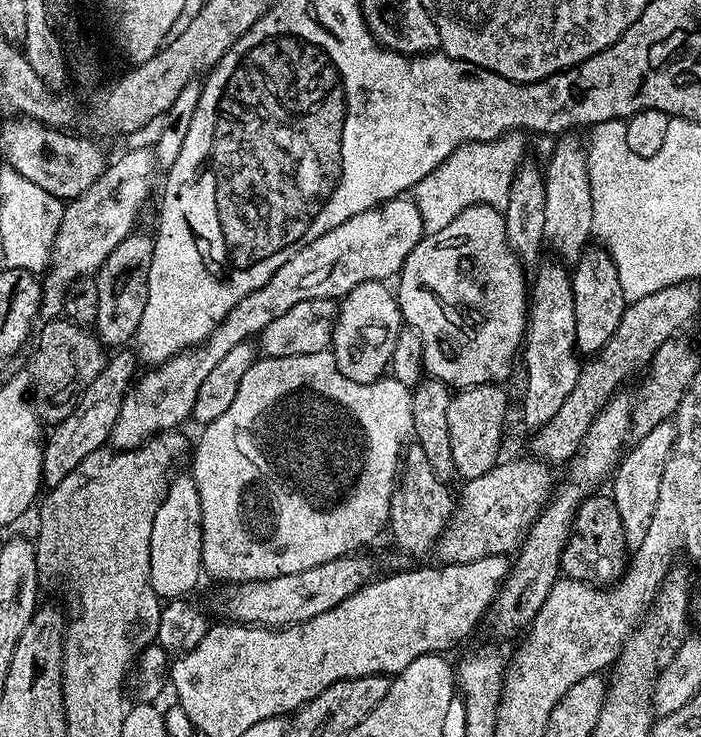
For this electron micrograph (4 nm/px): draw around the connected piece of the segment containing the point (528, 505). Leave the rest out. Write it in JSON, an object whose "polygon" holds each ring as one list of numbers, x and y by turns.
{"polygon":[[505,459,486,474,463,481,460,496,458,492,458,507,453,511,452,519,449,520,448,527,440,535,434,549,435,555,440,555,440,564,473,564,478,558,508,556,519,549,524,542,524,535,532,528,532,523,540,516,544,504,548,502,554,490,551,467,538,459,527,459]]}

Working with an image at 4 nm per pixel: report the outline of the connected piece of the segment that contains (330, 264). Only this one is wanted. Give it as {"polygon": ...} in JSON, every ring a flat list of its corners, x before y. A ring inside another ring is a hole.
{"polygon":[[397,198,386,200,383,204,378,204,375,208,366,210,362,214,354,214,354,218,346,218,346,222,342,222,342,226,334,226,334,230,322,234,322,238,314,238,314,242,310,242,310,246,302,246,302,250,298,250,298,254,294,254,294,258,290,258,290,262,282,262,282,266,278,266,278,270,274,270,274,274,270,278,270,282,266,282,266,286,246,294,246,298,242,298,242,302,238,302,238,306,234,306,234,310,228,312,228,317,208,335,208,339,204,343,179,352,178,355,170,357,166,362,149,367,148,373,141,380,139,377,129,387,120,407,118,422,114,422,111,447,116,450,138,448,145,444,149,438,155,436,157,432,171,432,179,429,180,423,184,419,187,421,192,415,194,398,198,398,198,389,202,387,202,381,210,374,210,370,214,370,214,365,228,351,234,350,234,346,255,337,266,326,270,326,270,322,274,322,274,318,282,318,282,314,286,314,286,310,298,306,298,302,310,302,310,298,326,298,327,300,343,298,347,292,354,290,354,286,358,286,362,282,391,281,391,276,393,279,406,262,410,250,414,250,414,246,418,246,418,242,424,239,425,235,422,214,415,201,410,198]]}

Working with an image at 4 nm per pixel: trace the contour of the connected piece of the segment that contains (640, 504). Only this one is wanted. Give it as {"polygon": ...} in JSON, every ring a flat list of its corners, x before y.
{"polygon":[[672,420,654,426,650,434,639,437,635,441,636,445,633,443,623,453,611,477,610,495,618,506,618,514,622,514,622,530,626,534,629,549,635,550,642,546,646,533,650,531,650,522,654,522,654,506,658,506,658,486,662,483,662,470,666,470,666,462,672,453,675,437,676,426]]}

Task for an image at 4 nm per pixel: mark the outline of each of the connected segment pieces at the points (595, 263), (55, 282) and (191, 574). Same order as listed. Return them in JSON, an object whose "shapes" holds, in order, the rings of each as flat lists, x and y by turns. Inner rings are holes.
{"shapes":[[[589,246,580,256,580,261,571,271,572,289,574,290,574,330,576,331,576,350,581,357,589,358,600,352,614,335,618,322,626,305,622,282,618,282,618,270,610,254,602,246]],[[151,147,128,148,117,158,109,163,104,169,104,173,78,198,67,201,62,214,62,222,58,226,58,234,54,238,52,247,52,263,49,264,47,272,42,276,43,294,40,299,40,310,45,317,56,318,64,311,64,298,68,293,68,288,76,280,83,280,91,277,106,262,110,250,118,246,127,236,131,236,136,225,136,214,140,210,144,199,148,196,148,191,152,188,152,175,157,175,156,157]],[[177,475,168,485,164,501,154,514,154,530,150,530,150,582,162,598,184,598,202,577,202,506,198,486,191,475]]]}

